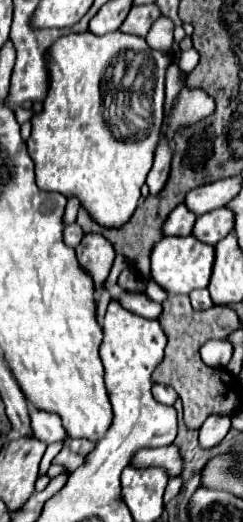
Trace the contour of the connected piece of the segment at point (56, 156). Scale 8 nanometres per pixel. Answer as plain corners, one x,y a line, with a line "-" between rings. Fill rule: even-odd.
113,31
107,35
69,33
57,39
47,53
51,75
43,111
33,115
33,133
27,141
35,163
35,179
43,191
59,191
67,197
77,195
89,215
105,227
121,227
137,209
141,187
153,165
153,151
163,127
165,71
171,55
151,49
143,37

